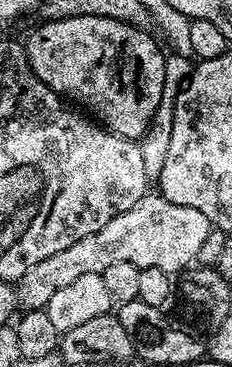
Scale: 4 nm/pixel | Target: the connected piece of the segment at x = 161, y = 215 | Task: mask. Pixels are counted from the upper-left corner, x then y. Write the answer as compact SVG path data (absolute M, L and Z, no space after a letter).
M146 194L126 214L118 214L118 218L110 218L98 234L90 234L86 238L78 238L74 246L66 246L66 250L58 250L58 254L50 254L38 266L30 266L26 274L18 282L18 304L24 310L47 309L50 297L62 286L74 282L81 274L103 274L106 266L118 262L134 262L140 269L158 266L158 270L166 270L180 274L195 261L202 242L214 230L212 224L202 214L202 210L194 210L190 206L178 206L167 200L163 194Z

